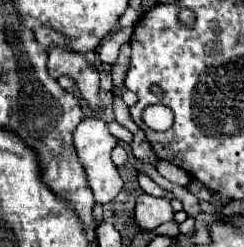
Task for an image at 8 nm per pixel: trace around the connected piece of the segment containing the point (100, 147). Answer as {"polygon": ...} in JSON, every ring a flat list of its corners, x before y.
{"polygon":[[94,118,82,120,78,124,78,128,74,130,74,148,76,148,76,154,78,154,78,160,80,160,82,168,86,172,86,182,92,188,94,200,98,204,106,204,106,202,114,200,122,190,122,178,120,178,116,166,110,160,110,152,116,146,116,142,118,140,114,136,110,136,104,120,94,120]]}

